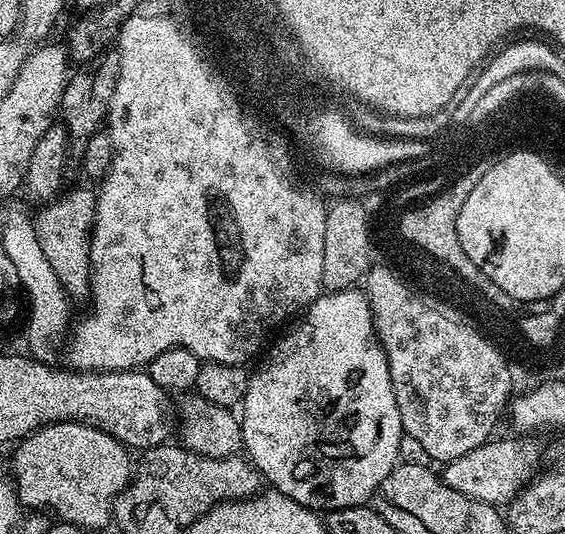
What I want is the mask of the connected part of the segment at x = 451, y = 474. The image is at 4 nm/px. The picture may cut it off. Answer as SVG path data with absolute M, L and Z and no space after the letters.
M512 436L484 442L471 452L463 452L455 460L444 463L443 477L446 484L456 491L463 492L468 498L500 507L512 501L538 473L541 462L541 446L533 436Z

